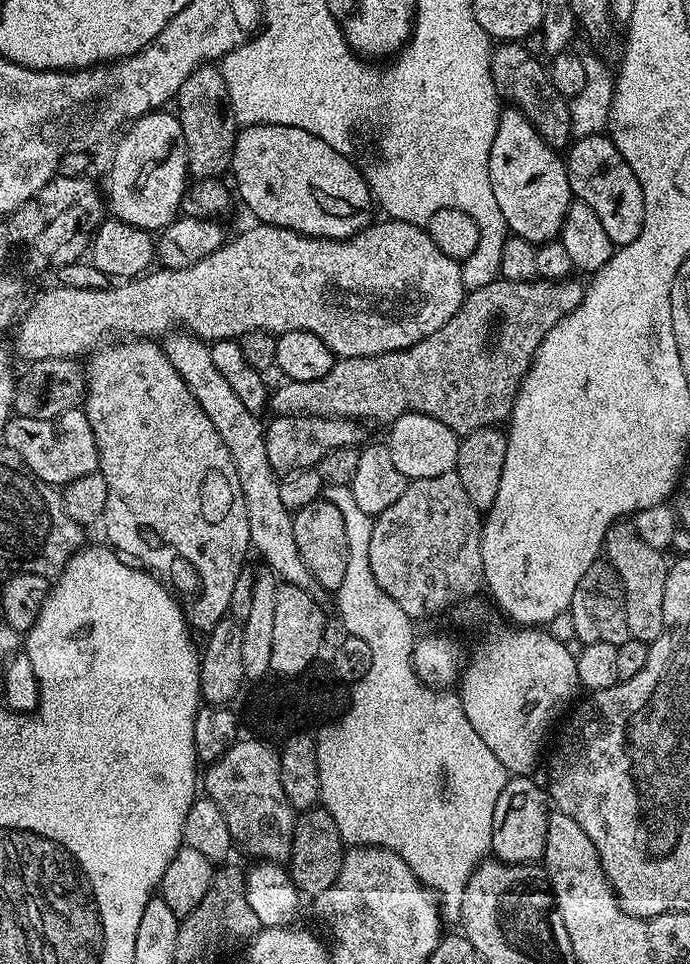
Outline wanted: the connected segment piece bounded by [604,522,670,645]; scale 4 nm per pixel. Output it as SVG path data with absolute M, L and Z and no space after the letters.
M618 522L608 529L604 556L621 580L626 623L631 639L651 644L661 636L664 629L662 605L670 567L667 559L663 558L665 555L643 542L629 523Z

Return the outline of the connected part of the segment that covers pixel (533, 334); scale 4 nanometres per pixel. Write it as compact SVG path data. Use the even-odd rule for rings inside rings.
M497 278L490 281L486 286L471 289L465 295L464 301L460 309L454 314L454 318L450 318L450 322L446 322L438 330L434 330L434 334L430 334L426 338L422 338L418 342L414 342L414 346L403 348L397 352L390 354L378 354L377 356L367 356L366 358L340 358L333 363L332 369L322 378L314 378L310 382L298 382L297 380L285 379L284 384L280 384L277 388L273 387L270 392L270 408L276 416L325 416L326 418L338 418L339 420L355 420L357 422L369 422L368 420L385 420L391 422L400 416L405 416L408 412L417 412L418 414L426 414L430 418L438 418L438 422L442 422L442 426L450 426L450 430L454 430L457 436L463 438L469 432L478 430L479 428L490 428L500 426L507 421L512 414L512 407L516 401L516 395L520 389L520 384L524 381L524 376L532 366L532 359L538 350L538 346L542 342L542 338L546 338L546 334L550 334L550 330L554 330L554 326L563 316L573 312L582 302L584 297L585 285L579 284L576 278L567 280L528 280L527 283L510 282L503 278Z

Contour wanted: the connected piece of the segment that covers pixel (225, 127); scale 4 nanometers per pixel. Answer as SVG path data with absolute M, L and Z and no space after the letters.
M201 66L193 70L176 92L174 111L180 118L182 134L186 138L189 173L196 178L223 177L223 172L229 171L232 153L236 150L238 125L230 106L226 78L219 67Z

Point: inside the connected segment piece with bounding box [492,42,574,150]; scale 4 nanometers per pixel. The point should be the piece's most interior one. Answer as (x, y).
(520, 79)

